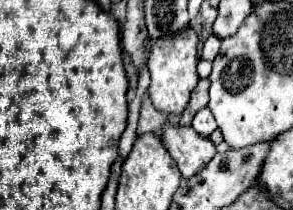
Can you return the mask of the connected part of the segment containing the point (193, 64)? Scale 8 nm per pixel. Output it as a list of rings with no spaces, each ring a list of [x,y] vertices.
[[[187,27],[179,33],[171,33],[165,37],[159,37],[151,43],[151,57],[149,57],[149,73],[151,73],[151,103],[155,105],[157,111],[167,113],[167,115],[181,115],[189,103],[189,95],[195,89],[199,75],[197,75],[197,43],[199,37],[197,33]]]

